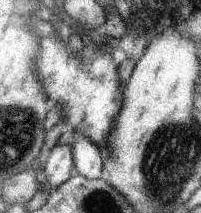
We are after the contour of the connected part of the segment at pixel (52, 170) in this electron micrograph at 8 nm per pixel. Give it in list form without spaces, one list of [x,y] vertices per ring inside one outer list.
[[[56,143],[49,151],[43,165],[43,170],[47,177],[47,186],[51,186],[51,190],[67,182],[67,179],[73,175],[78,174],[74,165],[72,146],[70,144]]]

